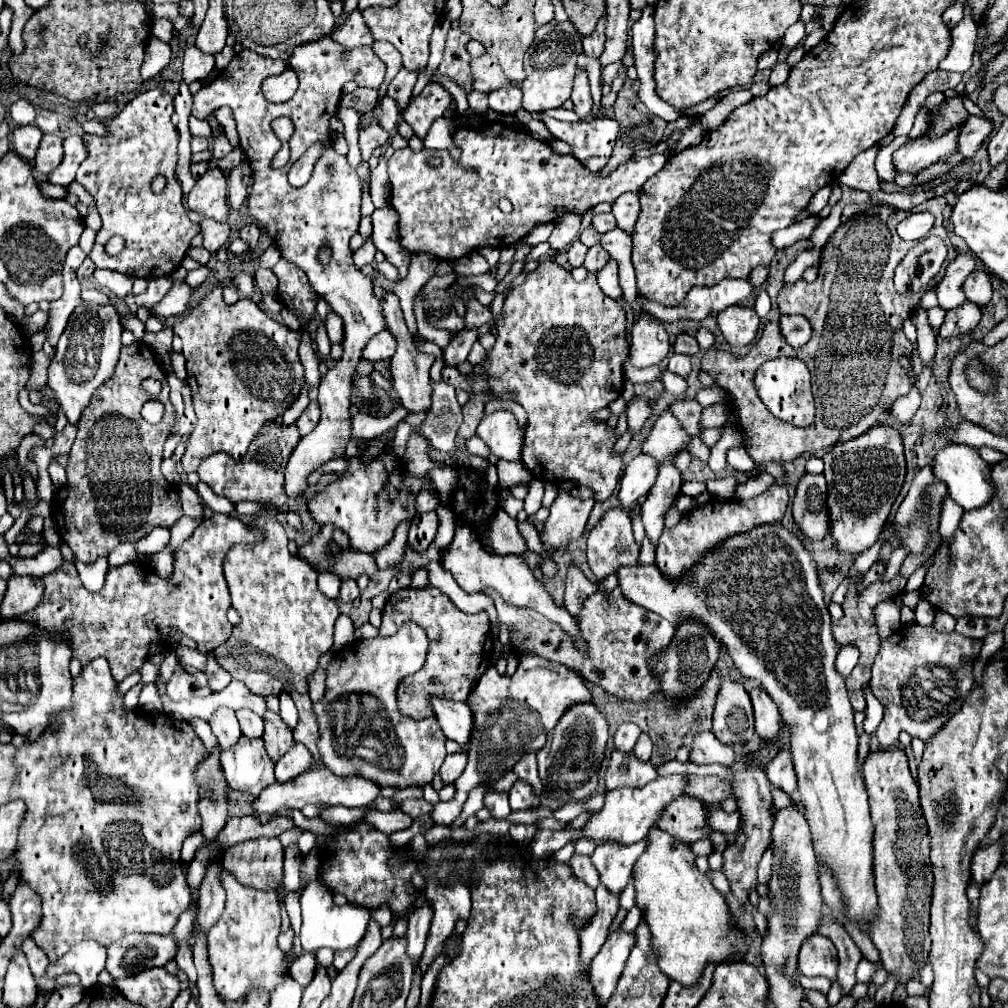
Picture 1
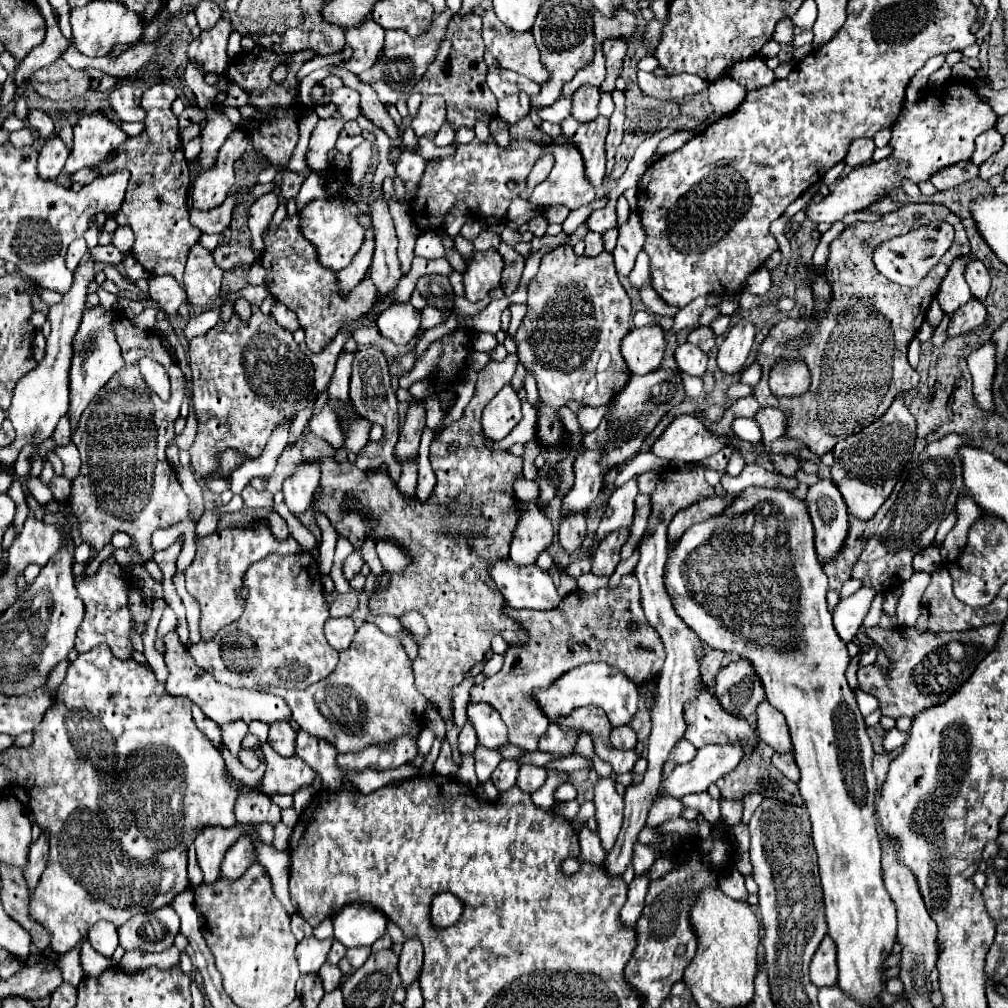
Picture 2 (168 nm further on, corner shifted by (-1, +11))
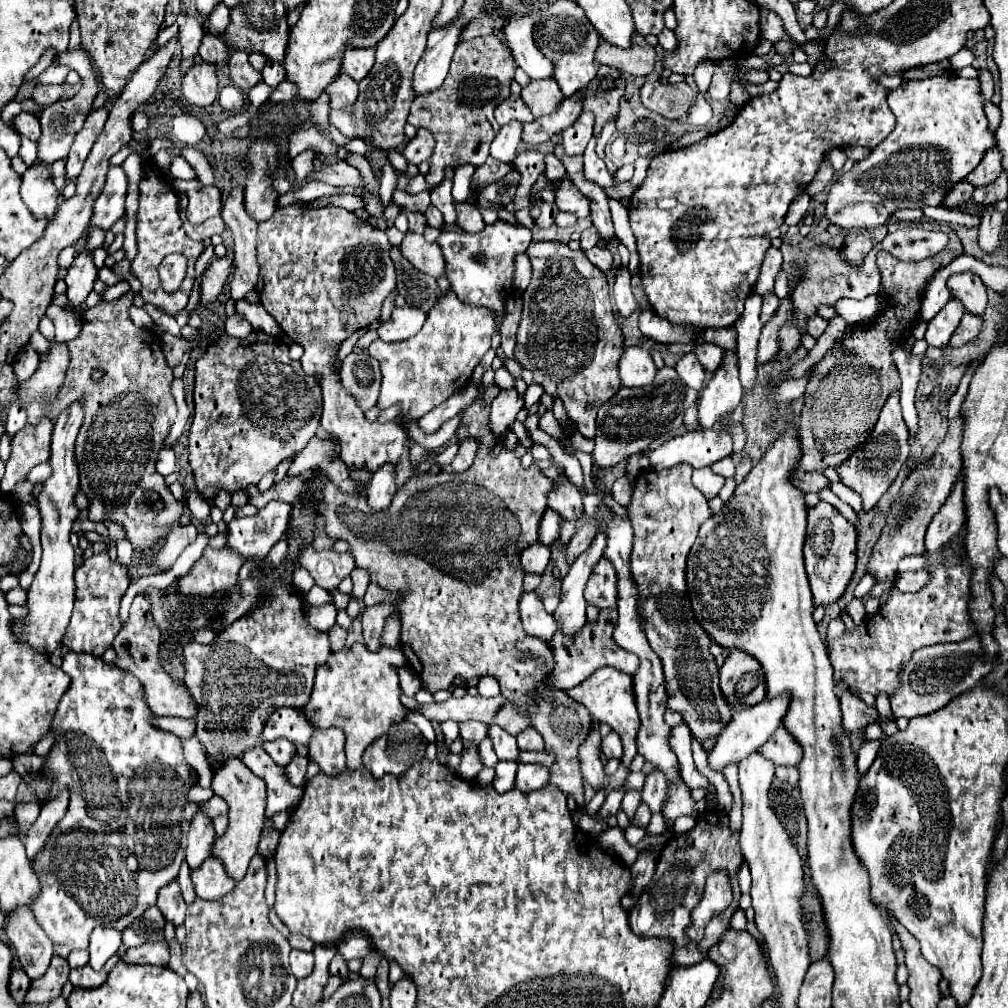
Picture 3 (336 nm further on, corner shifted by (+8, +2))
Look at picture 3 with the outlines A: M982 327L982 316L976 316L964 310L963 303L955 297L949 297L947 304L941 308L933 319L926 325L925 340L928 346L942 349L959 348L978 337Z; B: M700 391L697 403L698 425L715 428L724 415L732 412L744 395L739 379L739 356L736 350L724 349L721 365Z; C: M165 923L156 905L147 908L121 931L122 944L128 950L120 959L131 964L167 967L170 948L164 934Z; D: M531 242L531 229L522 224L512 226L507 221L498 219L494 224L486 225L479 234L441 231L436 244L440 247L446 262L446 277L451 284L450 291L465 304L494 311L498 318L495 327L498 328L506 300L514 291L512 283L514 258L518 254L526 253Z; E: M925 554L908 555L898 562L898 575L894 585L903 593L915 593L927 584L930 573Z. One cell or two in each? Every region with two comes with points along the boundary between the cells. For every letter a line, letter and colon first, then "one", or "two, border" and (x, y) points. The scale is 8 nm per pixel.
A: two, border (965, 311), (949, 338), (948, 346)
B: one
C: two, border (165, 941), (148, 940), (128, 949)
D: one
E: two, border (926, 567), (900, 571), (898, 573)

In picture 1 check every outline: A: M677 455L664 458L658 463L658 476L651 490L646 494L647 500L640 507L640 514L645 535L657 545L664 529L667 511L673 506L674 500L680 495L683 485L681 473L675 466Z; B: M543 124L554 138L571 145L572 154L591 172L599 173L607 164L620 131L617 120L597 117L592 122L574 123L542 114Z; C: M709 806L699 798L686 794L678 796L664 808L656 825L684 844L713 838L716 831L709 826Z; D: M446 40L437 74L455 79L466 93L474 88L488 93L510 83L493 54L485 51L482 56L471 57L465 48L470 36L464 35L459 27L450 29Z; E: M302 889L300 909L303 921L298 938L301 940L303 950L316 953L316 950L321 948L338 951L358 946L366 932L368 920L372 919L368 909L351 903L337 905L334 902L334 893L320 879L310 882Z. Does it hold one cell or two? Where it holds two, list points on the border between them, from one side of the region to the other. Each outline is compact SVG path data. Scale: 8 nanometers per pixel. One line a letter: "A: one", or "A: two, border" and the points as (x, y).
A: one
B: one
C: one
D: two, border (472, 58), (468, 65), (473, 88)
E: one

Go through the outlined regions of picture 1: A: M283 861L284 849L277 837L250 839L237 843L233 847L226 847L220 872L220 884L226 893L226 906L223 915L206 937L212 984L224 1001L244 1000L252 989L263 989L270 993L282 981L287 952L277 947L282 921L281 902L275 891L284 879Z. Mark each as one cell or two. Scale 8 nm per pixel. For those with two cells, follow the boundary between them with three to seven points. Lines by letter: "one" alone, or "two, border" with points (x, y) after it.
A: two, border (222, 869), (227, 869), (243, 884), (262, 889), (266, 892), (274, 892)

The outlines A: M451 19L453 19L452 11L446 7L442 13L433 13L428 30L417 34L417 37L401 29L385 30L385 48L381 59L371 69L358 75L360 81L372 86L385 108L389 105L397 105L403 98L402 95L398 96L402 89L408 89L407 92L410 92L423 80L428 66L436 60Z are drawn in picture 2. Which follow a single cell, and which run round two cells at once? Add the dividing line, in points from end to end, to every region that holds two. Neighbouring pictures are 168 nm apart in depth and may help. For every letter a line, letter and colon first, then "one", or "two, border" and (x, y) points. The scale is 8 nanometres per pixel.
A: one

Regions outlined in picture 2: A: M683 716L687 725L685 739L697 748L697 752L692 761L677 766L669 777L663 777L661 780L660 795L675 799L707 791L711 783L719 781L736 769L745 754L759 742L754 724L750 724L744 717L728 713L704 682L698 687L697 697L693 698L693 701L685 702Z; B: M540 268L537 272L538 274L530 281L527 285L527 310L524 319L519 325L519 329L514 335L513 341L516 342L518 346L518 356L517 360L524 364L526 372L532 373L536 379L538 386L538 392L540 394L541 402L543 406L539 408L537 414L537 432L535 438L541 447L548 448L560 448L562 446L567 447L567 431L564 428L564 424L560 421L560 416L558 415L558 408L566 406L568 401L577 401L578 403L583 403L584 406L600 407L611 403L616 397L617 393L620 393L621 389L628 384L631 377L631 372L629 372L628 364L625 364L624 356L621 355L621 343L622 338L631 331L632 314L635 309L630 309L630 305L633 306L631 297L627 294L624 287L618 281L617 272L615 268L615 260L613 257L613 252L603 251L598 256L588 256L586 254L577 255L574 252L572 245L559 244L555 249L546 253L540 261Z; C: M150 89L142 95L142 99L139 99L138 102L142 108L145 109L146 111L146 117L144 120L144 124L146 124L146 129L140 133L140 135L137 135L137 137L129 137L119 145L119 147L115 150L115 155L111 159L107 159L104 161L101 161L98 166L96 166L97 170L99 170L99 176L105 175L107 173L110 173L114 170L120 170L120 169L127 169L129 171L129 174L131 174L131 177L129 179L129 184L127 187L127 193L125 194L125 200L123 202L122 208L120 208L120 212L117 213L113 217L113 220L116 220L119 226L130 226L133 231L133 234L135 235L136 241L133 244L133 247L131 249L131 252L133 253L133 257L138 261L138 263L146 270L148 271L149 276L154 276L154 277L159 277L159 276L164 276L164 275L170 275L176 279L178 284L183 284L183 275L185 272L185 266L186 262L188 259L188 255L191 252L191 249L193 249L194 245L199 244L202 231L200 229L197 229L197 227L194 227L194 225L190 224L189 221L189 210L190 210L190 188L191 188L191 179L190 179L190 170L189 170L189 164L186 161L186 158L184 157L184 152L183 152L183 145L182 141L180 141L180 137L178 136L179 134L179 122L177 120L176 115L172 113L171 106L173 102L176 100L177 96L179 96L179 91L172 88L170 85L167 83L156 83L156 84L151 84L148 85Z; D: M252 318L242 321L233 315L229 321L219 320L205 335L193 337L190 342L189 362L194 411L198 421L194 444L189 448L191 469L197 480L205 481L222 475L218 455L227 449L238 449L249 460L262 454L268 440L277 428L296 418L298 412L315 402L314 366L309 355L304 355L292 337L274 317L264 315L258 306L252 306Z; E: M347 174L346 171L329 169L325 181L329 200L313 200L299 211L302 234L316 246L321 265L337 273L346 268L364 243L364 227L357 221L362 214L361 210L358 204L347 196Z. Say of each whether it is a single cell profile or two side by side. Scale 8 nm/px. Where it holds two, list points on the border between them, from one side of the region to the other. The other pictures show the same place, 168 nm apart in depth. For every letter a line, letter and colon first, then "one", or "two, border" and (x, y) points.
A: two, border (697, 749), (706, 744), (741, 740), (744, 743), (744, 750), (746, 752)
B: one
C: one
D: one
E: one

